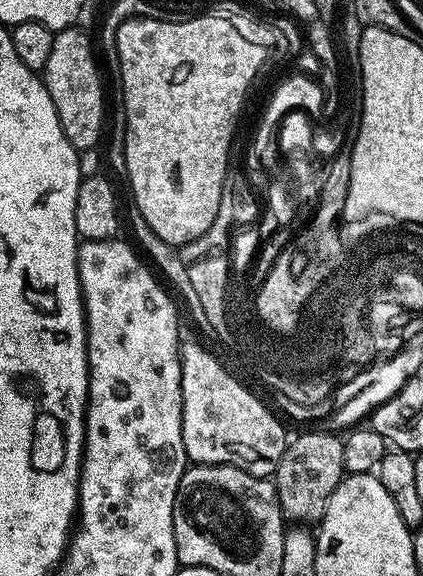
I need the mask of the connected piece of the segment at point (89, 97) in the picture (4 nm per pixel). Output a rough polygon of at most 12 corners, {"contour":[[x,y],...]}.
{"contour":[[79,26],[55,33],[43,84],[77,150],[105,136],[96,49]]}

